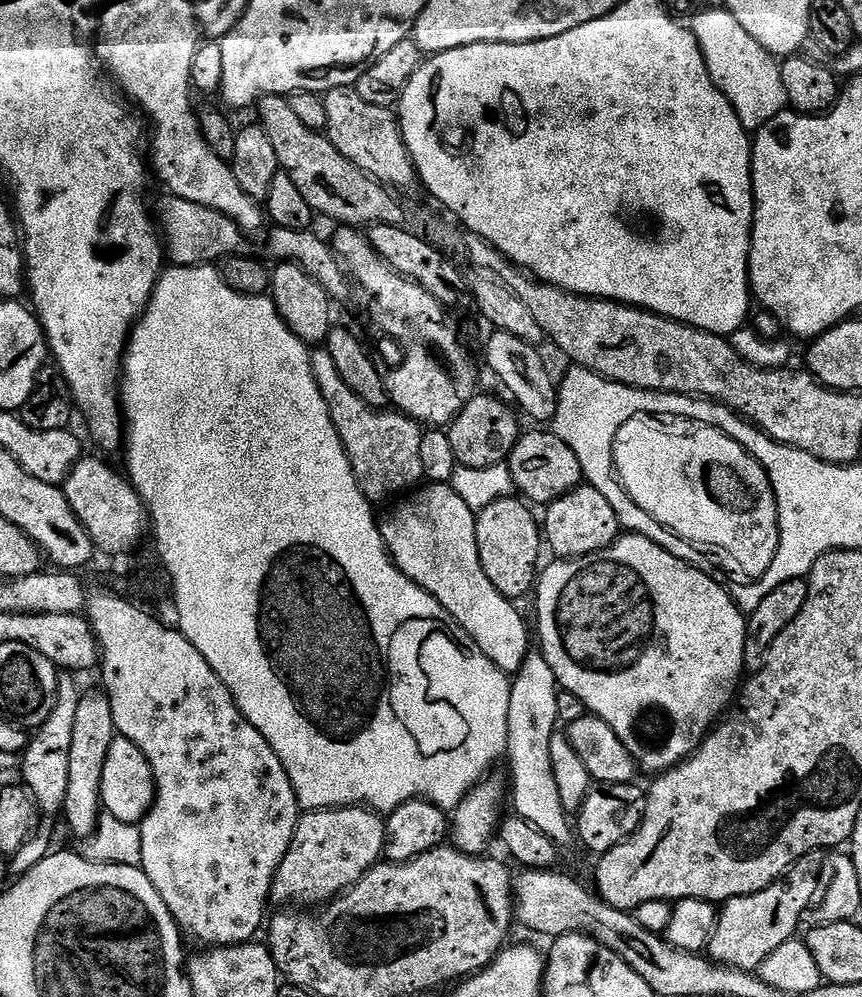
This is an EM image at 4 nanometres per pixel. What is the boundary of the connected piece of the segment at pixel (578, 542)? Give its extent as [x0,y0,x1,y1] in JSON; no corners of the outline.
[542,486,621,558]

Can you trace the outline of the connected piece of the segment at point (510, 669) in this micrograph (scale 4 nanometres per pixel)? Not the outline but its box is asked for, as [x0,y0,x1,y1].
[379,483,530,674]

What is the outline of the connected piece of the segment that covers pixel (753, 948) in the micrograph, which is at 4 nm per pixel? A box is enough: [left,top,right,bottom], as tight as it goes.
[707,854,822,973]

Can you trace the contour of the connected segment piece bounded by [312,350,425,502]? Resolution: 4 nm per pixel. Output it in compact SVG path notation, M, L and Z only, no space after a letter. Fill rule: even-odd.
M328 351L312 352L312 369L365 498L370 502L388 500L391 496L400 498L407 493L404 492L407 488L415 489L424 480L422 438L425 429L399 411L377 410L358 398L358 394L342 382L342 374L338 374L338 366L334 366L334 358L330 358Z

